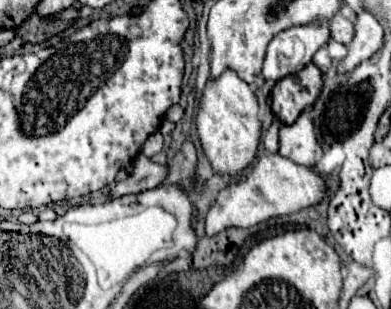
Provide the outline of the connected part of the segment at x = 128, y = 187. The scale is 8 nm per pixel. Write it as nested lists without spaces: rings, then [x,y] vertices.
[[[141,153],[135,159],[135,171],[125,181],[113,185],[111,197],[123,197],[123,195],[155,189],[165,177],[167,177],[167,167],[153,163],[149,157]]]

